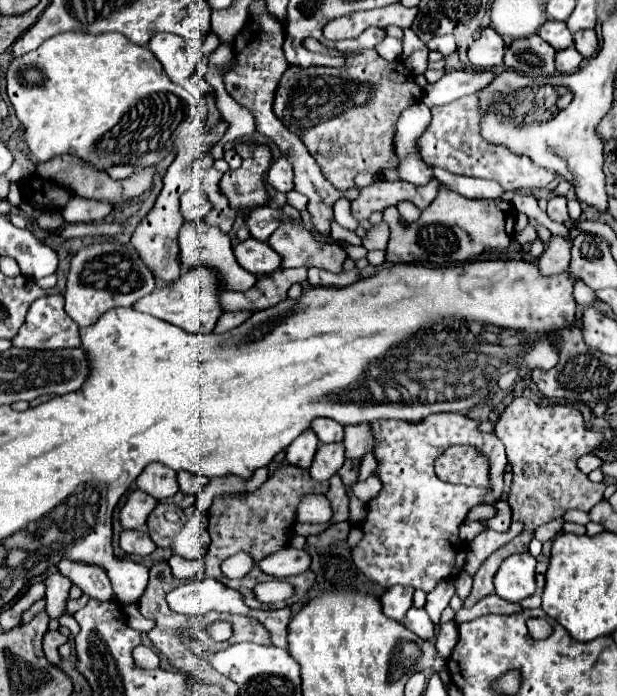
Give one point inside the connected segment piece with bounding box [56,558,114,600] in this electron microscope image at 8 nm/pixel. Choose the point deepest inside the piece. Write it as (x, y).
(92, 580)

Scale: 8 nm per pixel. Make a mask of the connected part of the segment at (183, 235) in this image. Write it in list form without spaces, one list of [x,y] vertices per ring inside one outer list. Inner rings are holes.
[[[198,220],[198,222],[192,222],[192,224],[184,224],[182,230],[180,230],[180,264],[184,268],[196,268],[196,266],[206,266],[206,268],[212,268],[216,272],[216,278],[218,280],[224,280],[220,286],[222,290],[250,290],[252,284],[256,282],[256,276],[242,270],[240,264],[236,262],[234,258],[234,252],[232,252],[232,246],[230,246],[230,238],[228,234],[220,232],[218,228],[214,226],[208,226],[204,220]]]

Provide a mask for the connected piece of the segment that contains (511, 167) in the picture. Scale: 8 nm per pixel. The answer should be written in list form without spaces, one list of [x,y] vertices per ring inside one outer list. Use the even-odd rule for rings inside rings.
[[[474,94],[462,96],[460,100],[454,100],[446,106],[432,108],[432,122],[418,140],[422,160],[430,166],[440,166],[452,174],[496,180],[504,186],[504,190],[536,190],[546,188],[554,180],[560,180],[556,172],[534,166],[528,156],[518,156],[502,144],[490,144],[488,140],[482,140],[480,122],[482,110],[478,104],[478,96]]]

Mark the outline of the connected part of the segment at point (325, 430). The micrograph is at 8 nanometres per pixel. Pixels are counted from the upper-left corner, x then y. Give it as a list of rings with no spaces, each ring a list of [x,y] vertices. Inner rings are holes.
[[[314,420],[312,424],[314,434],[320,442],[340,442],[344,438],[344,426],[336,420]]]

